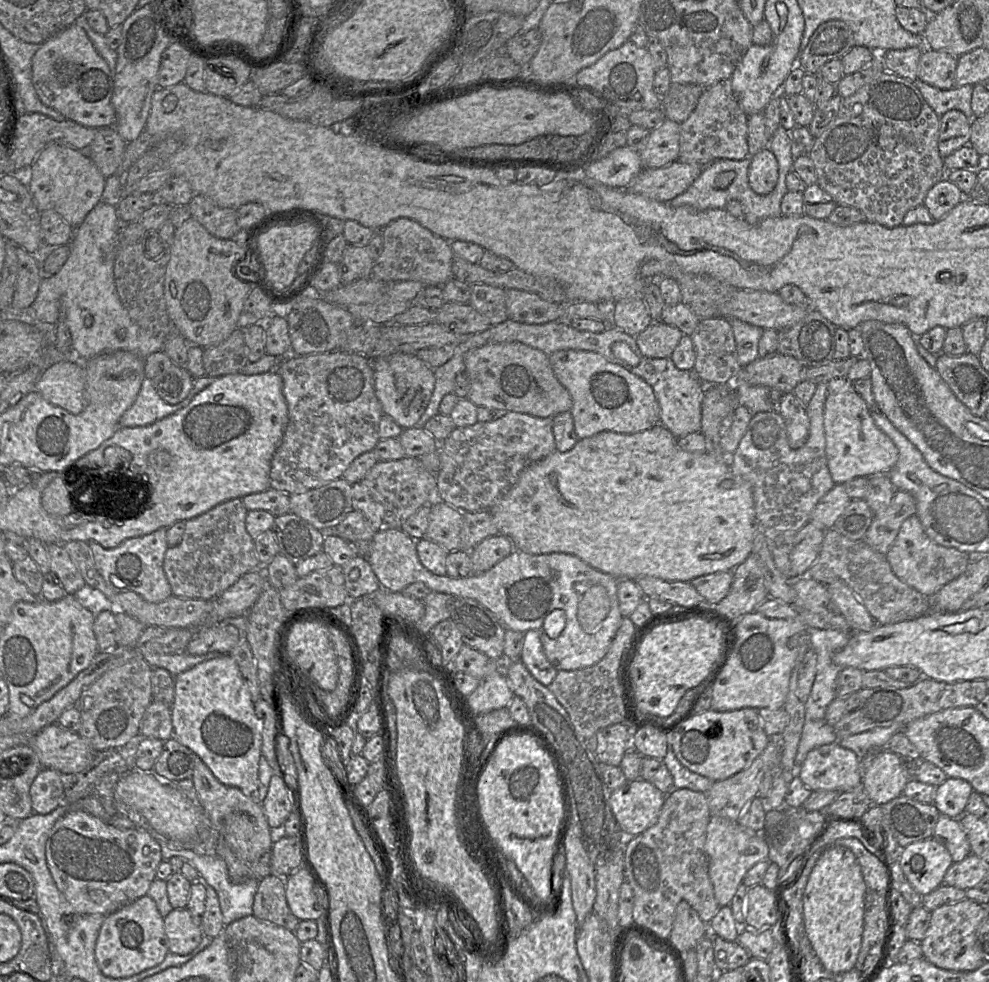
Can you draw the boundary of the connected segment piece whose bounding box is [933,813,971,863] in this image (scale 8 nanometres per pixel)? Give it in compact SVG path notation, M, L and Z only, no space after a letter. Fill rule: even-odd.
M940 813L933 838L948 849L954 863L961 862L971 854L967 835L956 818Z

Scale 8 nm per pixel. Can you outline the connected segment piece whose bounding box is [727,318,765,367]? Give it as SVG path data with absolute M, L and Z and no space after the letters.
M737 318L727 319L729 319L733 329L737 346L737 361L741 367L746 367L759 358L758 345L765 329Z

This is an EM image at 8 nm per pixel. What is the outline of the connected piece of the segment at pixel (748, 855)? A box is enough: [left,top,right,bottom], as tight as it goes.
[705,816,769,906]

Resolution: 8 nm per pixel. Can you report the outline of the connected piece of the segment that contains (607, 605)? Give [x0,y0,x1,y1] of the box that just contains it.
[577,585,611,634]

